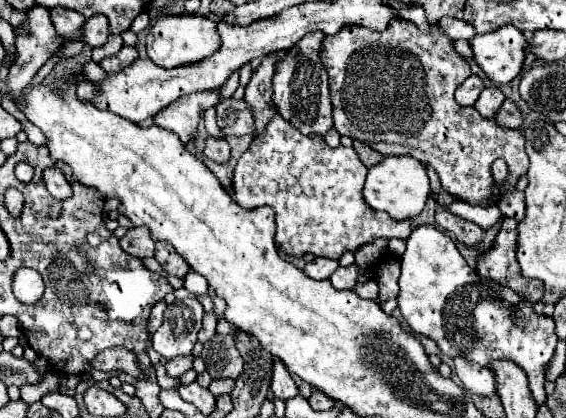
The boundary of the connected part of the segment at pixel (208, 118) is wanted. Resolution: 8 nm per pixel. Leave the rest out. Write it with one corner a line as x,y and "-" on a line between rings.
211,107
207,109
202,115
205,128
207,133
211,135
211,137
221,137
221,139
225,139
225,135
221,133
221,129
215,125
216,121
216,112
215,107

